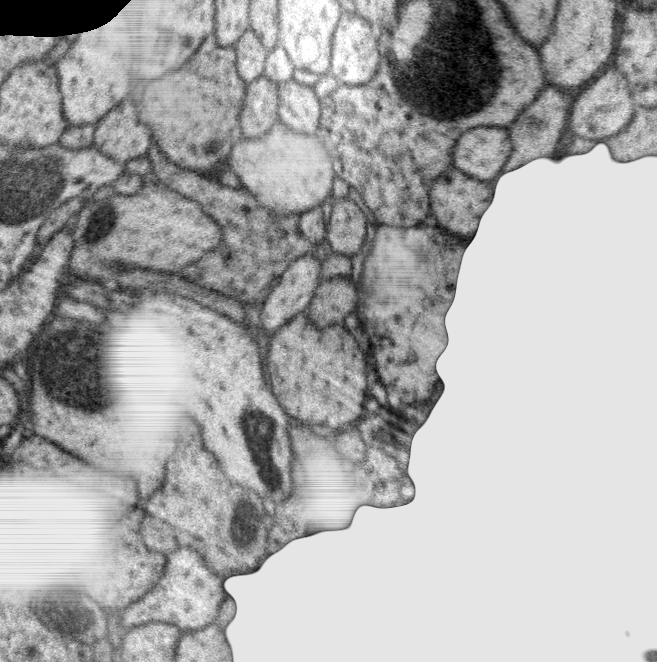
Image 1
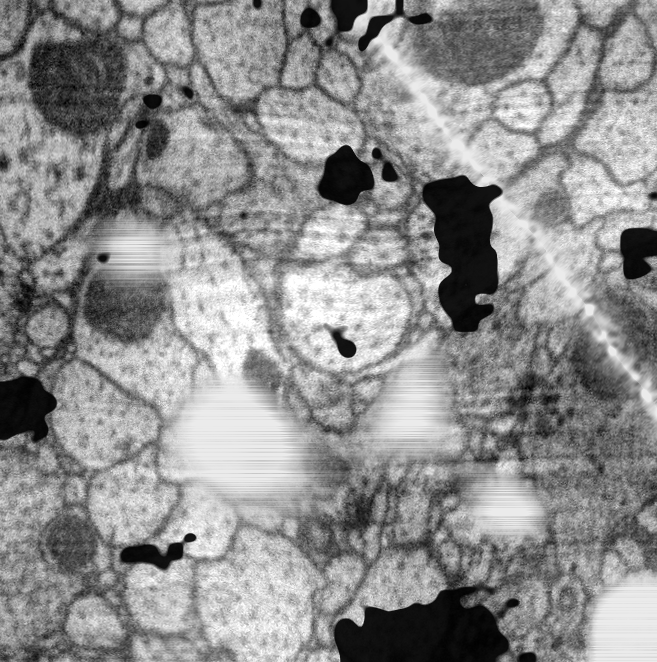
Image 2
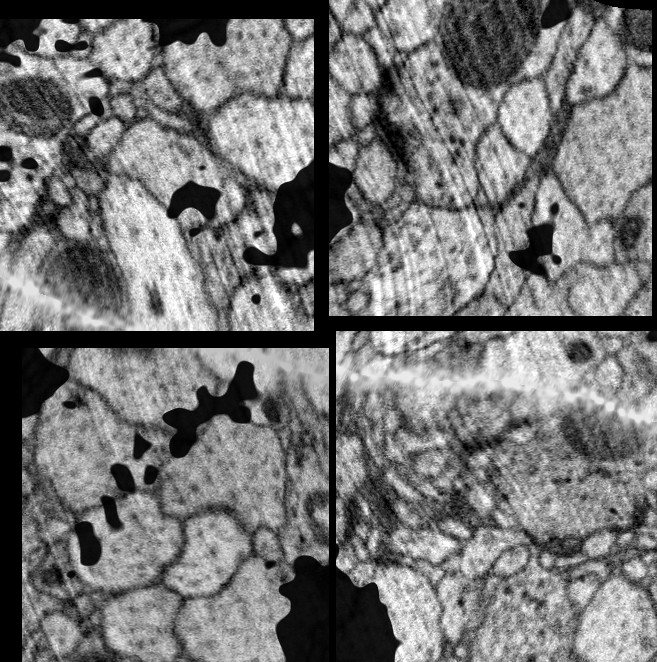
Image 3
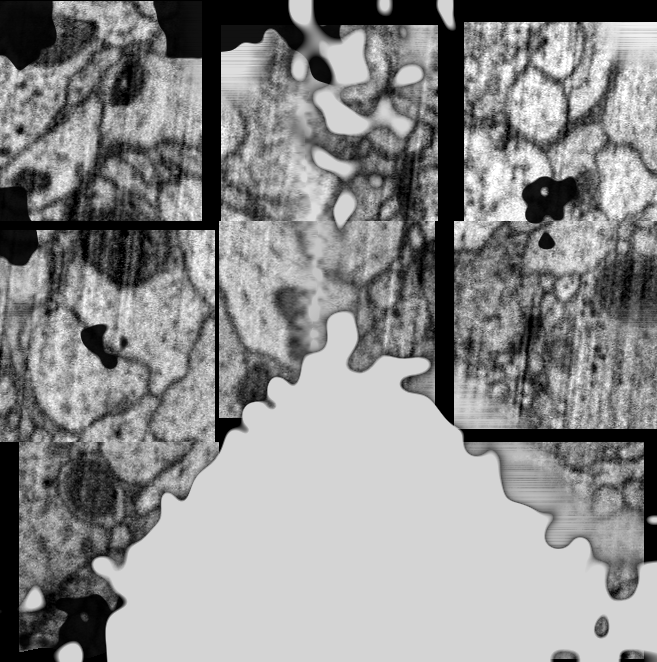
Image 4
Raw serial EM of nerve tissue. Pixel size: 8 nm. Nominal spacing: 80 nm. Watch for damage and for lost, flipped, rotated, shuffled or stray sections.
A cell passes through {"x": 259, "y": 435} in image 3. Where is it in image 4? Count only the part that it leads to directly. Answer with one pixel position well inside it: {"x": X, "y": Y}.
{"x": 234, "y": 387}

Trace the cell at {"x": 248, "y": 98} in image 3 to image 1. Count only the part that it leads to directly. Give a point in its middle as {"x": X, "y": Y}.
{"x": 286, "y": 173}

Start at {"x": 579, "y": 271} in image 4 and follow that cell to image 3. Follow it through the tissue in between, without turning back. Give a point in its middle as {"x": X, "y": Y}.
{"x": 553, "y": 344}

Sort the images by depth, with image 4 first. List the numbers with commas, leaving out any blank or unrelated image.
4, 1, 2, 3

